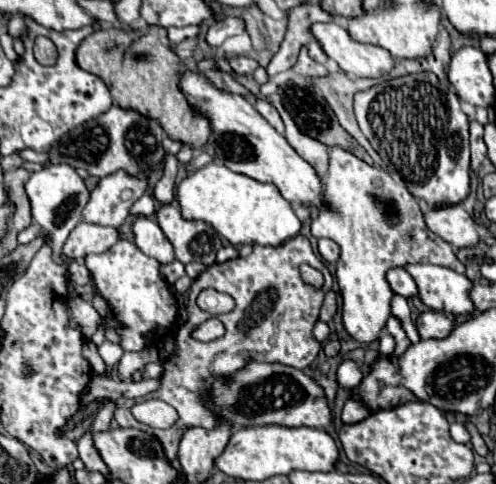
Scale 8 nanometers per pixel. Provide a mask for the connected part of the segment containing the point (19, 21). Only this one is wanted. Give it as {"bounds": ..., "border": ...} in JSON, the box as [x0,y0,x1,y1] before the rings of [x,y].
{"bounds":[9,14,25,38],"border":[[[13,14],[11,16],[11,20],[9,20],[9,34],[13,36],[13,38],[19,38],[19,36],[23,36],[25,34],[25,22],[23,22],[23,16],[21,14]]]}

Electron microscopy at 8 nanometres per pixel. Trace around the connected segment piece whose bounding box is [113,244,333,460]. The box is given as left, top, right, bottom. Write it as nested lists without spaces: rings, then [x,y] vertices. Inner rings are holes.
[[[253,246],[253,252],[247,258],[235,258],[227,260],[223,264],[213,264],[207,266],[191,284],[189,296],[187,296],[187,306],[189,306],[189,320],[183,324],[175,336],[177,340],[177,350],[175,354],[165,362],[165,372],[161,376],[161,388],[145,398],[159,398],[171,404],[179,412],[179,420],[175,426],[169,430],[155,430],[155,428],[145,428],[145,424],[137,422],[131,416],[131,406],[135,402],[115,402],[115,414],[113,418],[121,428],[137,428],[153,434],[159,438],[159,442],[165,448],[165,454],[169,460],[175,458],[179,440],[183,432],[191,426],[203,426],[203,428],[213,428],[215,418],[209,414],[201,400],[201,392],[211,386],[215,376],[229,376],[237,372],[239,368],[245,366],[247,360],[263,360],[263,362],[281,362],[293,368],[307,368],[319,354],[321,344],[313,336],[313,326],[319,320],[319,310],[323,304],[323,298],[327,290],[331,288],[331,274],[325,264],[319,262],[319,258],[307,258],[309,262],[317,264],[317,268],[325,276],[325,284],[321,288],[313,288],[305,284],[299,276],[299,258],[273,258],[273,248],[267,246]],[[205,288],[215,288],[219,292],[227,292],[235,298],[235,310],[229,314],[219,314],[217,318],[225,324],[225,336],[219,340],[211,342],[199,342],[191,338],[191,332],[201,326],[205,320],[211,318],[209,312],[203,312],[197,306],[197,296]]]

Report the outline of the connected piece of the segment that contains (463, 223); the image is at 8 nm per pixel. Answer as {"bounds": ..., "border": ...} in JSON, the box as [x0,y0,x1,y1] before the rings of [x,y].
{"bounds":[423,204,479,248],"border":[[[461,204],[425,206],[423,216],[425,216],[425,224],[431,232],[435,232],[445,242],[449,242],[457,248],[475,246],[479,240],[477,226],[475,226],[473,218],[461,208]]]}

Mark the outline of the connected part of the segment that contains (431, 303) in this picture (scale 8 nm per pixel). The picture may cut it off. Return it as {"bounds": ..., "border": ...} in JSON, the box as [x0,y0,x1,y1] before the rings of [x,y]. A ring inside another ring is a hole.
{"bounds":[405,264,475,316],"border":[[[409,264],[405,266],[405,270],[413,276],[417,288],[419,288],[419,298],[425,306],[429,306],[431,310],[437,312],[445,312],[445,314],[457,314],[457,316],[469,316],[473,314],[475,306],[469,298],[469,290],[471,290],[471,280],[465,274],[459,274],[451,268],[445,266],[435,266],[435,264]]]}

